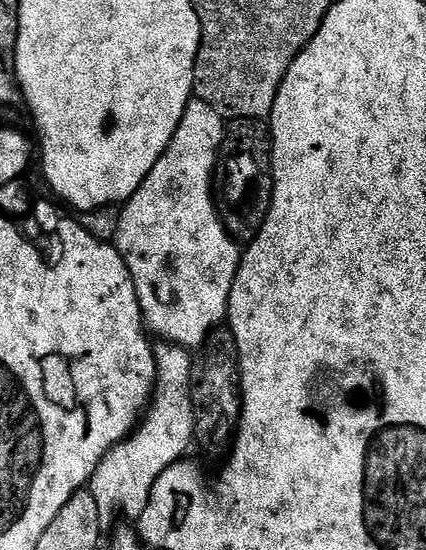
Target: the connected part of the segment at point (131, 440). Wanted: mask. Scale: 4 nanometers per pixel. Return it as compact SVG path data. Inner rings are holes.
M163 342L155 348L155 391L151 403L139 427L108 450L89 481L89 491L97 502L103 529L110 529L122 512L138 518L149 502L157 478L165 474L169 466L180 463L186 457L183 455L187 447L196 439L191 356L192 353L179 344Z

